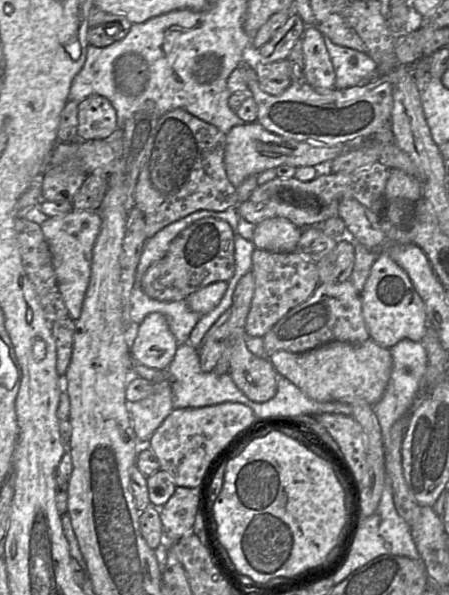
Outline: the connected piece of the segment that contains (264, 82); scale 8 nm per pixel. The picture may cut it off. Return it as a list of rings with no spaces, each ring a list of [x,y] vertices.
[[[287,59],[271,63],[257,60],[255,71],[260,87],[269,95],[280,95],[292,83]]]

